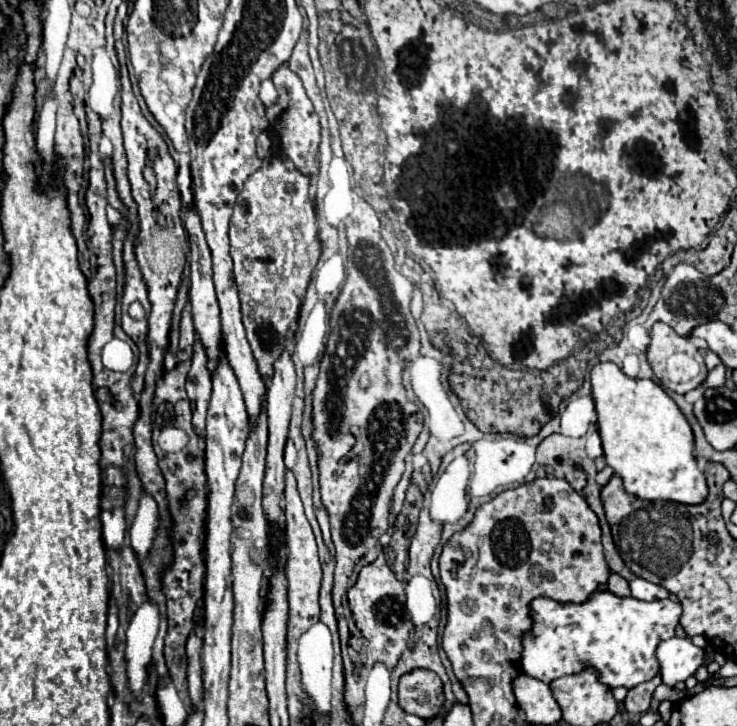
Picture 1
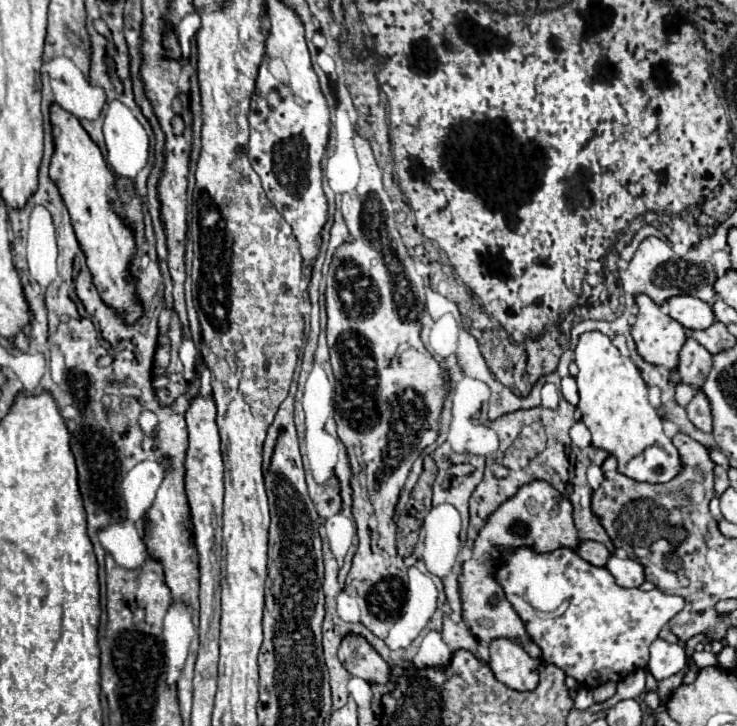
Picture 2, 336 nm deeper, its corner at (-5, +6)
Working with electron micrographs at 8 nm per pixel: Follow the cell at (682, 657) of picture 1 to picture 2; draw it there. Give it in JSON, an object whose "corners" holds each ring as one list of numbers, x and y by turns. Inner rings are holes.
{"corners":[[657,638,651,644,651,658,647,666,649,672,655,676,655,680,669,678,685,668,685,650,679,644,671,644]]}

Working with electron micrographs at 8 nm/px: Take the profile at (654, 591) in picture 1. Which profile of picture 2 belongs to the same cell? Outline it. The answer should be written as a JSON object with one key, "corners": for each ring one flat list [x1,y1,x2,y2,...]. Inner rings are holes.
{"corners":[[609,556,607,560,607,566,605,566,615,582,623,588,637,588,639,584,645,582,645,576,643,576,643,568,637,560,631,560,631,558,617,558,617,556]]}

